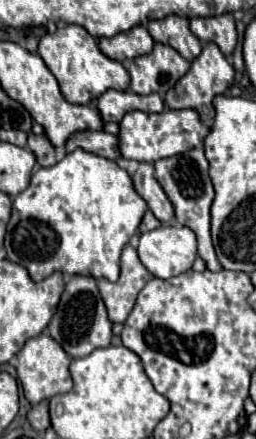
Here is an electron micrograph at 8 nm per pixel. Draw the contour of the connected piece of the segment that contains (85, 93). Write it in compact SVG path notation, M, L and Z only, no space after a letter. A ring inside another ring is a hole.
M66 25L66 27L56 29L54 33L46 33L40 39L38 55L44 59L52 75L58 79L64 99L70 103L88 105L108 89L126 91L130 87L130 75L122 67L122 63L108 59L98 49L98 41L80 25Z

